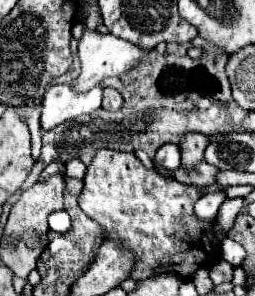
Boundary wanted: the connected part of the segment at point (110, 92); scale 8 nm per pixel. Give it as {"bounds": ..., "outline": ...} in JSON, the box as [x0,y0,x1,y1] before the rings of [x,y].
{"bounds":[102,87,122,111],"outline":[[[106,87],[104,101],[102,101],[102,109],[104,111],[120,111],[122,109],[122,95],[116,89]]]}

